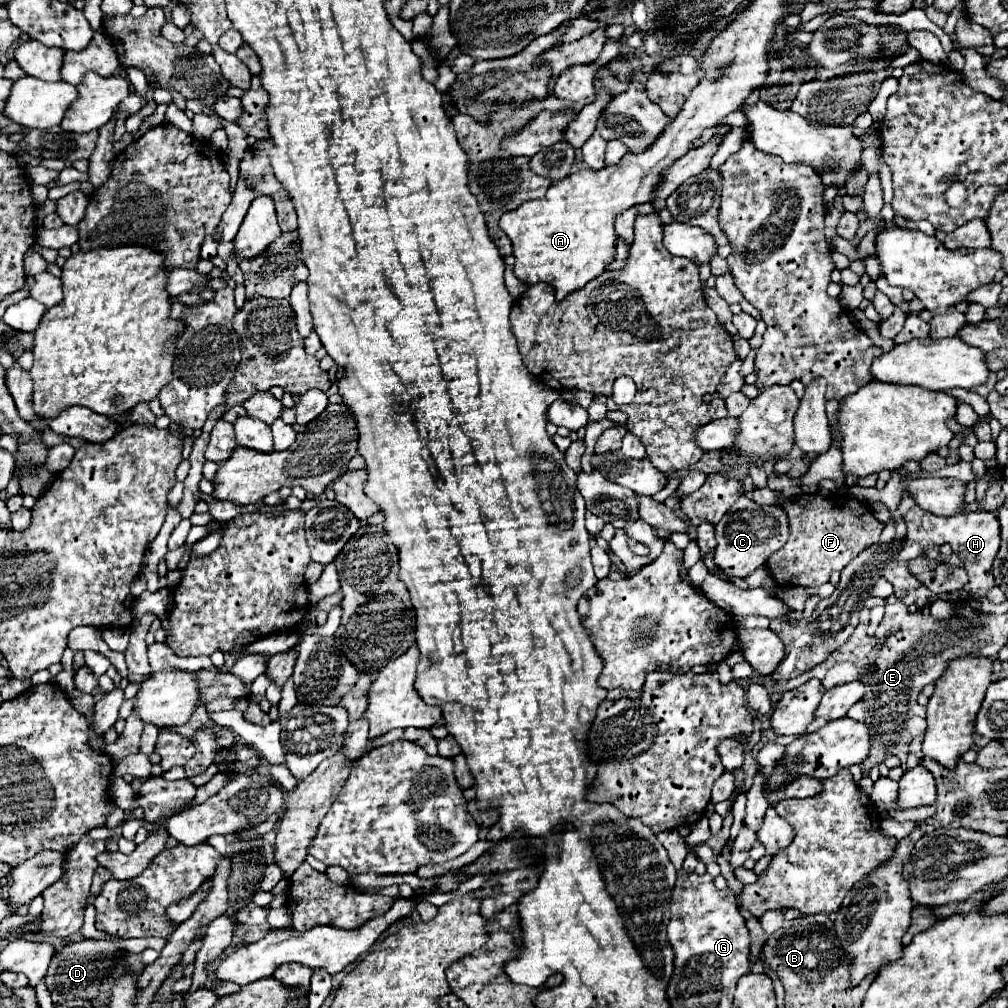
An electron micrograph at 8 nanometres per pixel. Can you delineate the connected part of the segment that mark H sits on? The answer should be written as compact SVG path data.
M918 506L910 508L904 516L908 532L906 532L906 548L912 552L912 556L920 554L926 558L934 558L940 560L938 554L938 546L948 542L952 546L952 558L958 566L966 568L968 572L968 586L958 590L954 596L950 596L952 600L968 600L968 598L978 598L978 596L986 596L994 586L994 576L992 576L992 562L996 558L996 552L1000 548L1000 524L996 514L986 512L986 510L976 510L976 512L960 512L954 518L944 518L944 516L936 516L930 512L920 510Z

